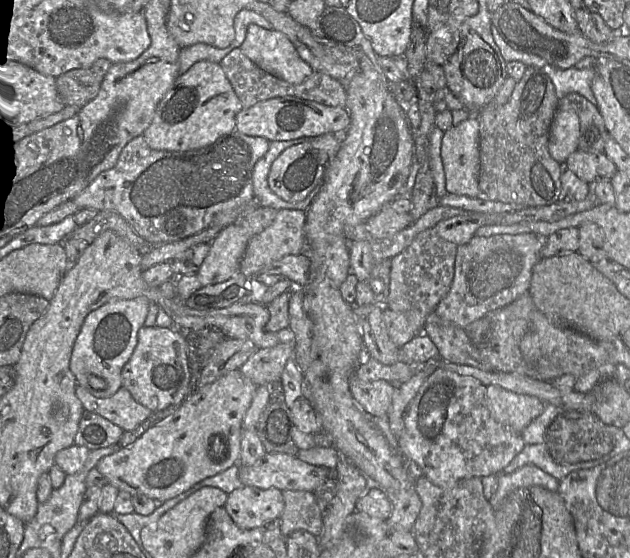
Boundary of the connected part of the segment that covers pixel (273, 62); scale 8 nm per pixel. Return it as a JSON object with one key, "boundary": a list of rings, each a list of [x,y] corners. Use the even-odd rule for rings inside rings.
{"boundary":[[[250,24],[240,49],[259,68],[291,84],[300,84],[314,73],[313,68],[299,56],[290,39],[277,30]]]}

